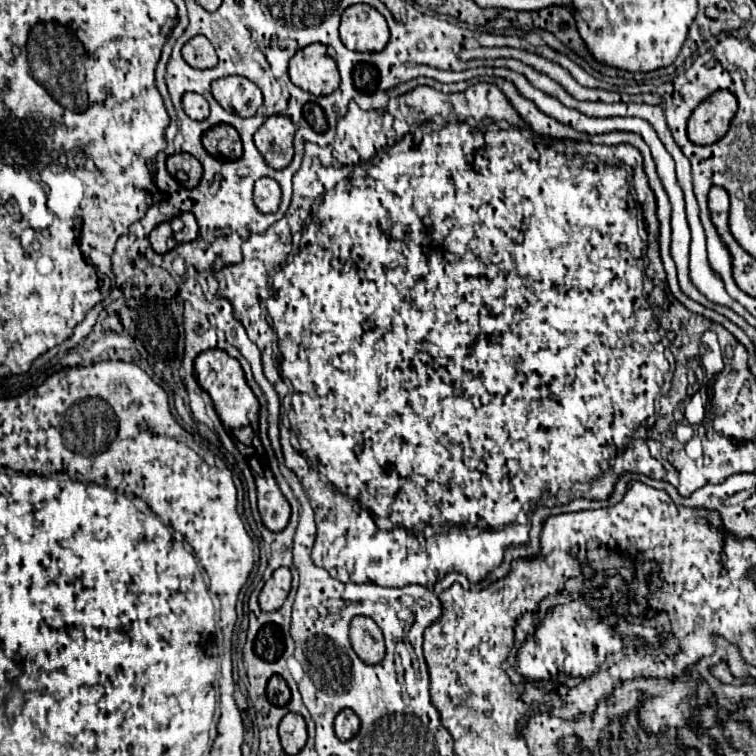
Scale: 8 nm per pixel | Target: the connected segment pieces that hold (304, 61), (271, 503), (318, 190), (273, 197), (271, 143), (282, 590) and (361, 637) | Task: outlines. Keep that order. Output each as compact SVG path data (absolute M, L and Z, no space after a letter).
M309 44L301 50L297 50L289 62L289 76L295 86L299 86L301 90L307 90L315 96L327 96L339 88L339 70L337 70L335 60L327 54L325 44Z
M273 491L270 495L273 498L259 498L259 514L267 530L281 532L289 522L291 507L281 492Z
M300 168L293 177L293 197L303 197L314 200L323 194L324 189L318 180L317 173L310 174L310 169Z
M259 178L255 182L255 206L259 212L277 212L281 202L281 188L273 178Z
M269 116L255 132L255 146L275 170L289 166L293 158L295 126L287 116Z
M277 568L273 572L273 576L265 582L265 586L259 594L259 606L265 612L275 612L285 602L289 590L291 590L291 572L289 572L289 568Z
M355 616L349 626L351 646L357 656L367 664L377 664L385 654L383 634L369 616Z

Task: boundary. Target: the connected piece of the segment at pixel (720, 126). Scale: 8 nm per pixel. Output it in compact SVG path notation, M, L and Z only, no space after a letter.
M717 90L703 100L691 114L687 124L689 140L695 144L713 144L721 140L729 122L737 112L737 98L729 90Z

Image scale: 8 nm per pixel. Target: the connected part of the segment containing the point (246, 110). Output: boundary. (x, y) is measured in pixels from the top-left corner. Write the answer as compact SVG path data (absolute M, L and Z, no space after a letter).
M245 76L219 78L211 84L211 94L225 108L239 116L255 116L257 108L263 104L261 90Z

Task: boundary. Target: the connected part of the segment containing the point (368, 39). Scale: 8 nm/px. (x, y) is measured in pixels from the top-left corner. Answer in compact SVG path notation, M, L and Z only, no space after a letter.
M369 4L349 6L341 16L341 42L349 50L379 52L389 42L385 18Z

